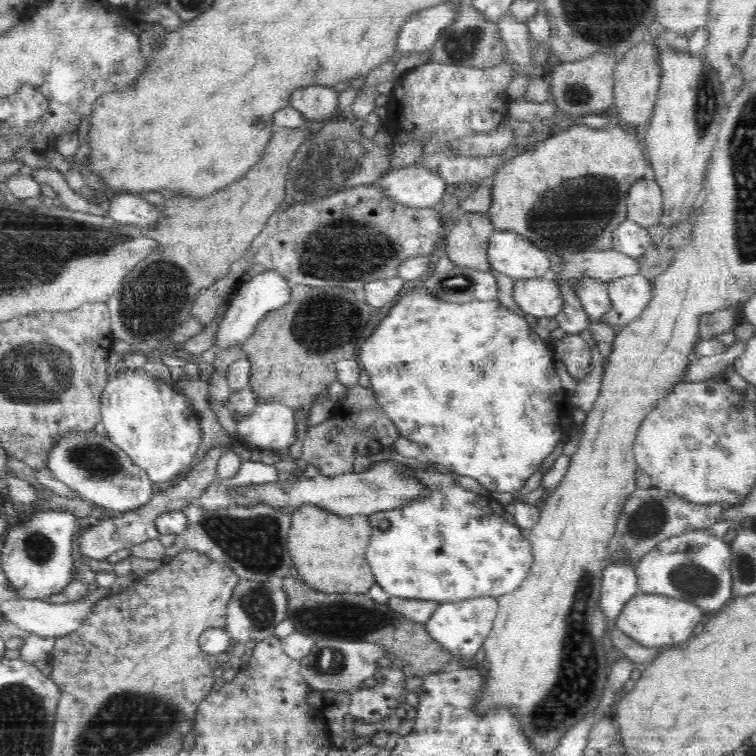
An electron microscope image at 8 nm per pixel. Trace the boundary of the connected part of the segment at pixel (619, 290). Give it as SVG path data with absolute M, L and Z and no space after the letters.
M638 274L618 278L606 283L612 309L600 322L619 330L634 322L648 306L653 294L653 283L644 275Z

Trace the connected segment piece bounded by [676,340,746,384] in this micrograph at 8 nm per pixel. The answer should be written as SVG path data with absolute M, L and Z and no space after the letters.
M737 340L722 352L722 354L702 356L702 358L692 360L687 372L676 384L721 379L725 370L736 358L741 356L745 346L746 342Z

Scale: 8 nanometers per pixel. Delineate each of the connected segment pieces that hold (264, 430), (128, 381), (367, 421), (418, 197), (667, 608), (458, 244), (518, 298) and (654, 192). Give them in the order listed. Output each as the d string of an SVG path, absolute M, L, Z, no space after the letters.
M281 402L258 403L252 412L242 417L237 426L237 441L244 448L276 448L297 441L294 409Z
M121 370L116 377L110 376L100 396L102 424L112 443L119 446L149 476L152 482L172 483L182 477L196 460L198 446L203 442L199 414L192 409L188 397L176 391L164 380L155 379L142 370Z
M360 385L349 387L345 392L344 400L335 404L332 416L320 423L308 427L306 434L300 434L303 448L301 459L317 466L320 475L326 477L352 473L352 464L358 456L370 457L381 449L386 451L401 437L393 422L375 399L371 387L364 388Z
M418 164L393 168L380 176L376 183L392 201L406 207L440 207L442 195L448 186L440 173Z
M638 592L621 610L621 613L616 618L615 626L630 638L636 639L642 646L650 648L667 648L683 645L692 635L694 628L704 622L704 616L708 616L703 610L692 604L672 600L664 595L644 594Z
M457 213L456 223L446 235L445 250L456 266L490 272L488 240L495 231L486 213Z
M551 277L517 279L513 284L514 301L536 319L556 317L564 306L562 293Z
M644 177L632 184L627 196L627 218L646 227L647 229L659 227L663 214L663 202L661 188L656 180L648 180Z

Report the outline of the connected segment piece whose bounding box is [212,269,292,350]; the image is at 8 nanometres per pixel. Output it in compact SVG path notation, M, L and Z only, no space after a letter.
M272 269L259 272L248 282L245 282L233 296L229 308L224 313L224 319L217 329L216 341L213 349L226 347L241 347L254 333L255 327L267 316L270 311L280 309L291 300L292 285L289 284L278 271Z

